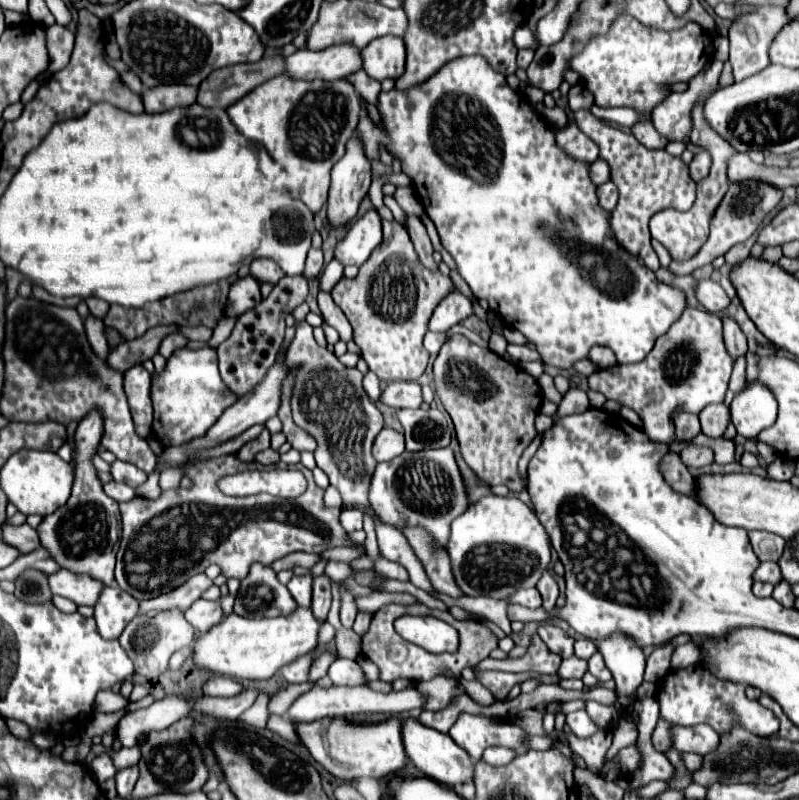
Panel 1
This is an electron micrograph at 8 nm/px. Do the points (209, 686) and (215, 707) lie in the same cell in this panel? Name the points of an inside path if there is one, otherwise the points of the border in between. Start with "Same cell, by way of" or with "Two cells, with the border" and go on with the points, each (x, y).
Two cells, with the border (202, 695), (223, 698), (230, 698), (233, 696), (237, 697), (241, 692), (243, 692), (243, 690), (246, 690), (246, 686)

